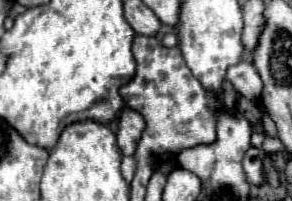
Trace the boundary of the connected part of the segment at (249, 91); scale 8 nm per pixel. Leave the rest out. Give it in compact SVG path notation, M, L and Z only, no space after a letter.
M240 60L236 66L230 66L230 70L226 72L226 80L234 86L234 90L252 100L258 98L262 94L262 80L254 68L254 64L250 60Z

